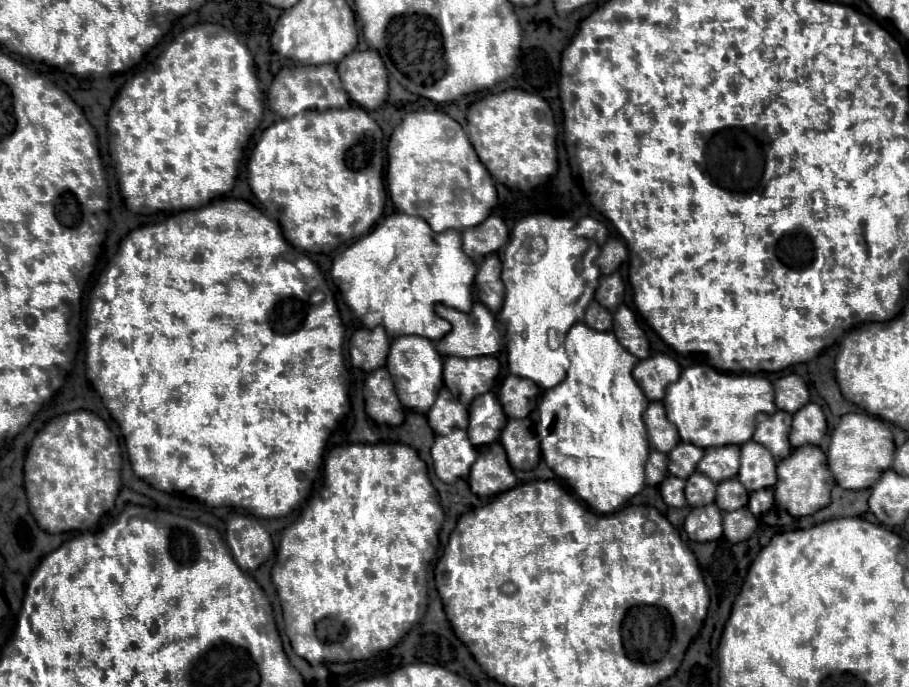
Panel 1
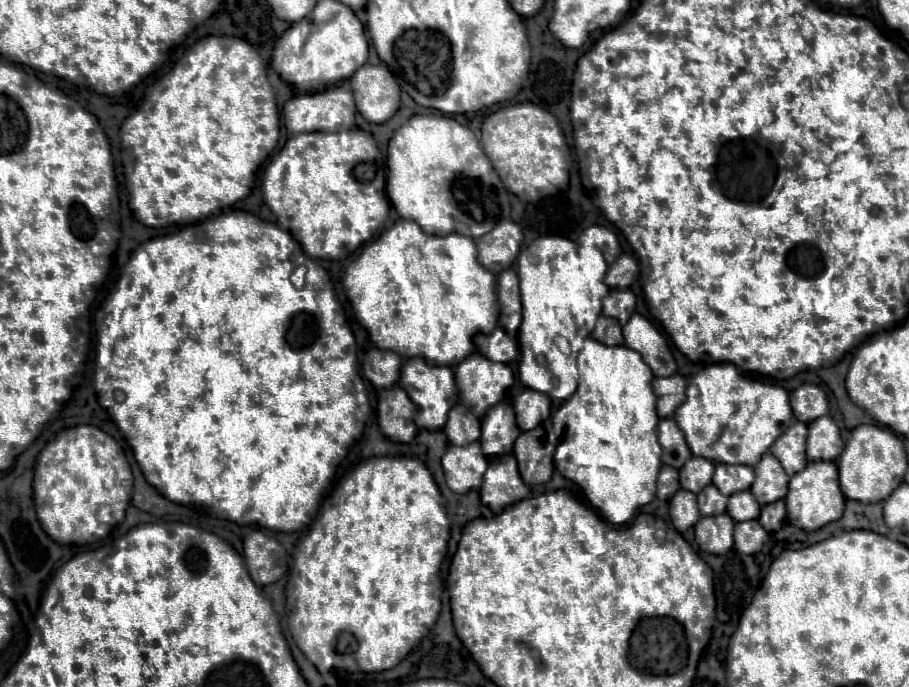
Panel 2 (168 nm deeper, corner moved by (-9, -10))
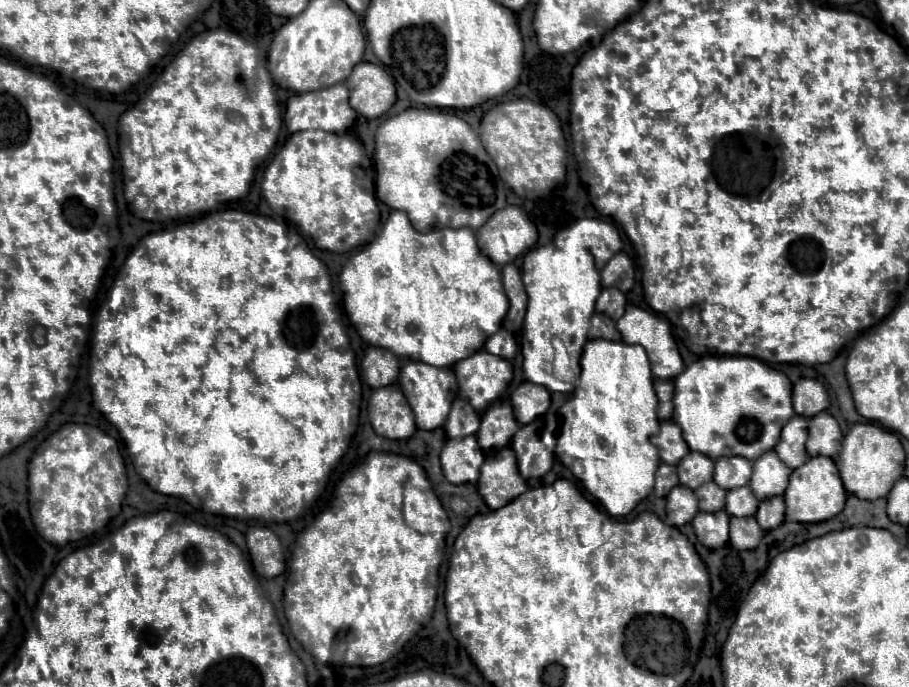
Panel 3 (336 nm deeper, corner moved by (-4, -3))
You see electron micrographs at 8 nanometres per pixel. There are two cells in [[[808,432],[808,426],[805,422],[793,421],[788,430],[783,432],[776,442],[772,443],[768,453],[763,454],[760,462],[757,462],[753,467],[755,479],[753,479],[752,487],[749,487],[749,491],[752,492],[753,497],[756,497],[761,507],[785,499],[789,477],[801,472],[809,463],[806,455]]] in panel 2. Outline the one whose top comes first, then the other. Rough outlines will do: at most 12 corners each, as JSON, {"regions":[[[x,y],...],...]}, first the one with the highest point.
{"regions":[[[793,421],[770,447],[789,477],[809,463],[805,422]],[[768,451],[749,491],[761,507],[785,499],[789,476]]]}

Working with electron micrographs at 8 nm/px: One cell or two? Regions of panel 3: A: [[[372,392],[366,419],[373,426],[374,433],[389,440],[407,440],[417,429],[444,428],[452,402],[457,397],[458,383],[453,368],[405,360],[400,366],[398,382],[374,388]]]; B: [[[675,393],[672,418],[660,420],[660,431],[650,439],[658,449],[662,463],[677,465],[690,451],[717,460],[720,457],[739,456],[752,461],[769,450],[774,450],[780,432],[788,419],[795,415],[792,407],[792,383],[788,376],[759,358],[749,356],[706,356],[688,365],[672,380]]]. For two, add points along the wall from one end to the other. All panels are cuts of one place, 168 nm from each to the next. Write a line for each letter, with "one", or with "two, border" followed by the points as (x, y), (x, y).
A: two, border (398, 382), (402, 394), (412, 410), (417, 428)
B: two, border (671, 419), (679, 426), (682, 438), (690, 450)

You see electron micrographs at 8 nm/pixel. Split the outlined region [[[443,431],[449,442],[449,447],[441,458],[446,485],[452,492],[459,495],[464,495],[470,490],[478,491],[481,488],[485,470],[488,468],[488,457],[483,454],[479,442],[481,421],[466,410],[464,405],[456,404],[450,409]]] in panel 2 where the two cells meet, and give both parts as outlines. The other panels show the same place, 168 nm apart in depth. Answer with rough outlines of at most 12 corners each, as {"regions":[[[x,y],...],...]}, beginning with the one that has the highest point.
{"regions":[[[456,404],[443,431],[449,445],[479,441],[481,421]],[[479,441],[449,445],[441,458],[448,488],[478,491],[488,468]]]}

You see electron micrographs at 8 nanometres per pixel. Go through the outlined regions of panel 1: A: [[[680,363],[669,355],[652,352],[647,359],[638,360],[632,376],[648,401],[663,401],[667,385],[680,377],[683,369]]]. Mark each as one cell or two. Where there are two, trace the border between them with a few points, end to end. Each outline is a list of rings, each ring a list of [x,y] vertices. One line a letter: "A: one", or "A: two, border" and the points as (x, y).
A: one

